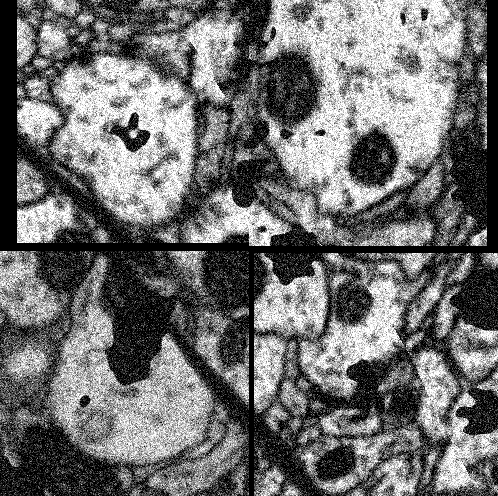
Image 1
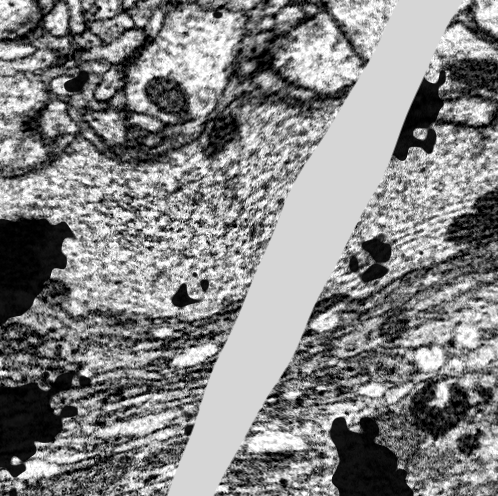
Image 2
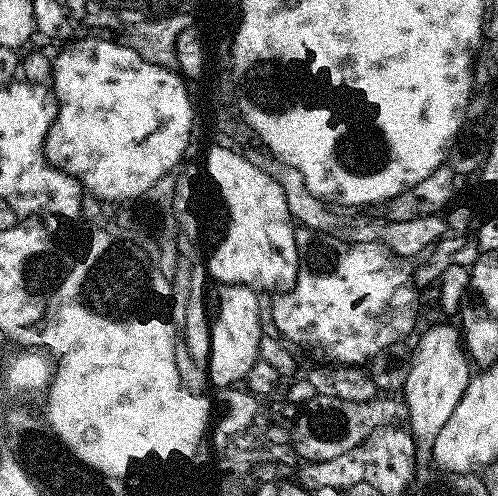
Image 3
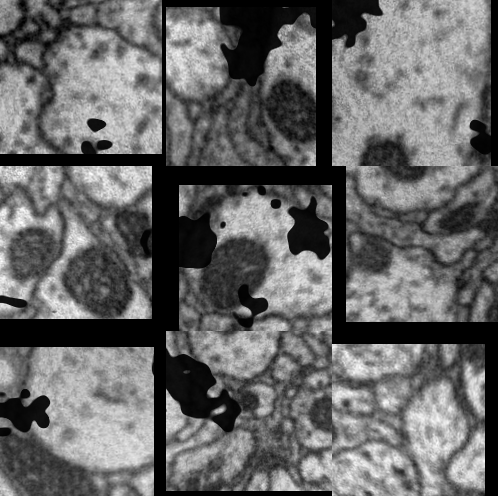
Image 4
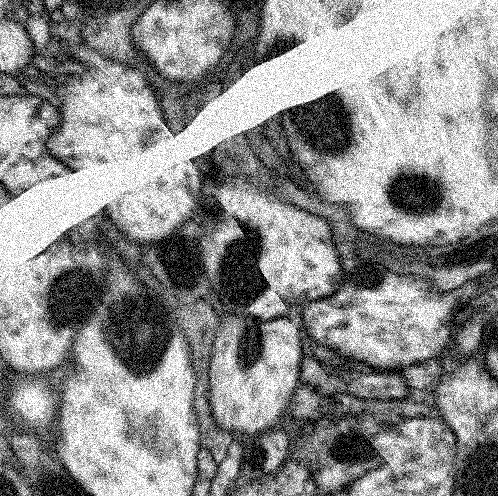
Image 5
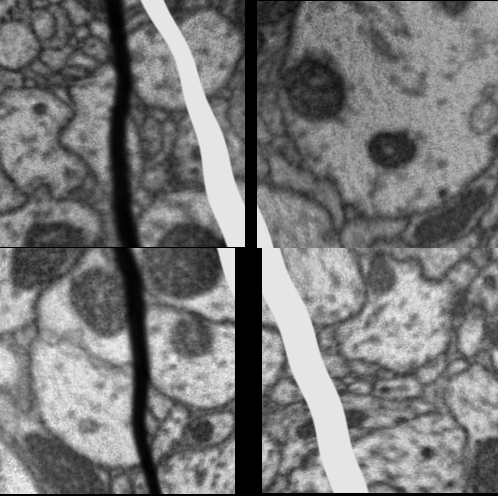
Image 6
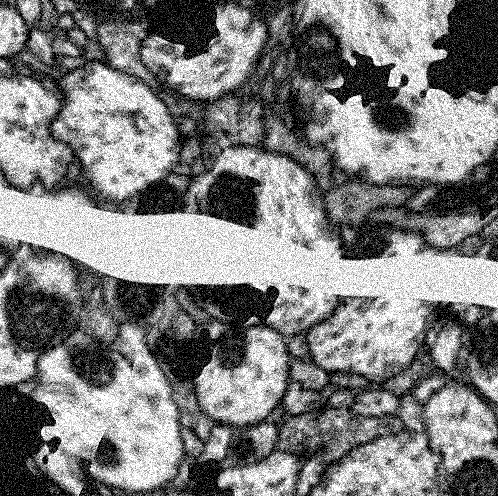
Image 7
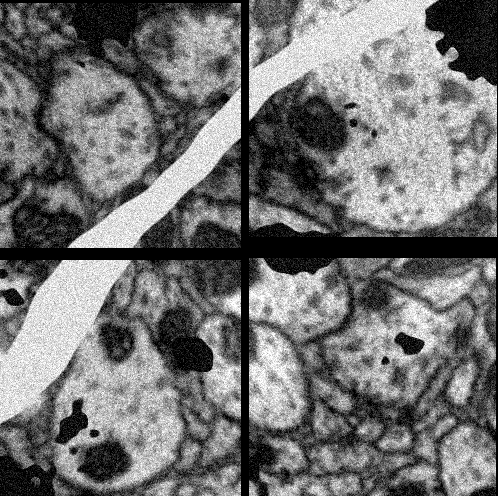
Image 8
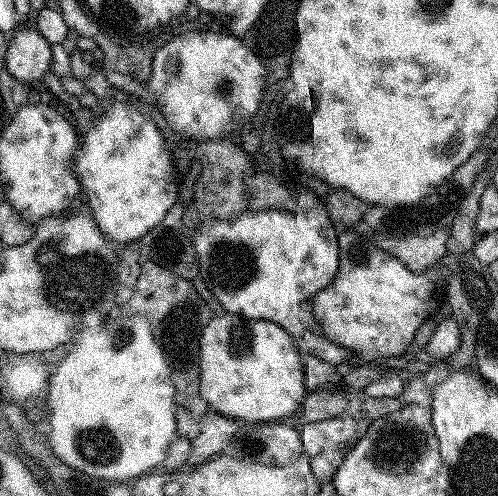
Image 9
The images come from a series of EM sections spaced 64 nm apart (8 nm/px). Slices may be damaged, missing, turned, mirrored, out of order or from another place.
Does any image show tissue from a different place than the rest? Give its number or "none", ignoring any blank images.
2

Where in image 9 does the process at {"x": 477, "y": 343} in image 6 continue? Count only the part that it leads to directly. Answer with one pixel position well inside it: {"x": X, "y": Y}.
{"x": 445, "y": 340}

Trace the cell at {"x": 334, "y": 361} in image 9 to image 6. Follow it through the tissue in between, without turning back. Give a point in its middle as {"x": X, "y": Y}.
{"x": 332, "y": 363}

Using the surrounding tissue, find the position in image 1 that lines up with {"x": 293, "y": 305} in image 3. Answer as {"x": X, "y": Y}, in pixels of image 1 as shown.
{"x": 321, "y": 351}

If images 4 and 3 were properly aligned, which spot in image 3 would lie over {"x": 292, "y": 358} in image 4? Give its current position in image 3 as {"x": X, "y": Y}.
{"x": 275, "y": 368}

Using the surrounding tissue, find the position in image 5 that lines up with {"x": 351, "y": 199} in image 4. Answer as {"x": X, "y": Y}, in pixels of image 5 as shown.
{"x": 347, "y": 225}

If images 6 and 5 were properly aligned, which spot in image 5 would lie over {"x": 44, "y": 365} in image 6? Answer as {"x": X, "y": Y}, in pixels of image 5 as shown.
{"x": 77, "y": 407}

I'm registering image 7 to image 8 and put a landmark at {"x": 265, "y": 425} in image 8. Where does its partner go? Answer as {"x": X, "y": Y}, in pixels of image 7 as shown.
{"x": 247, "y": 422}

